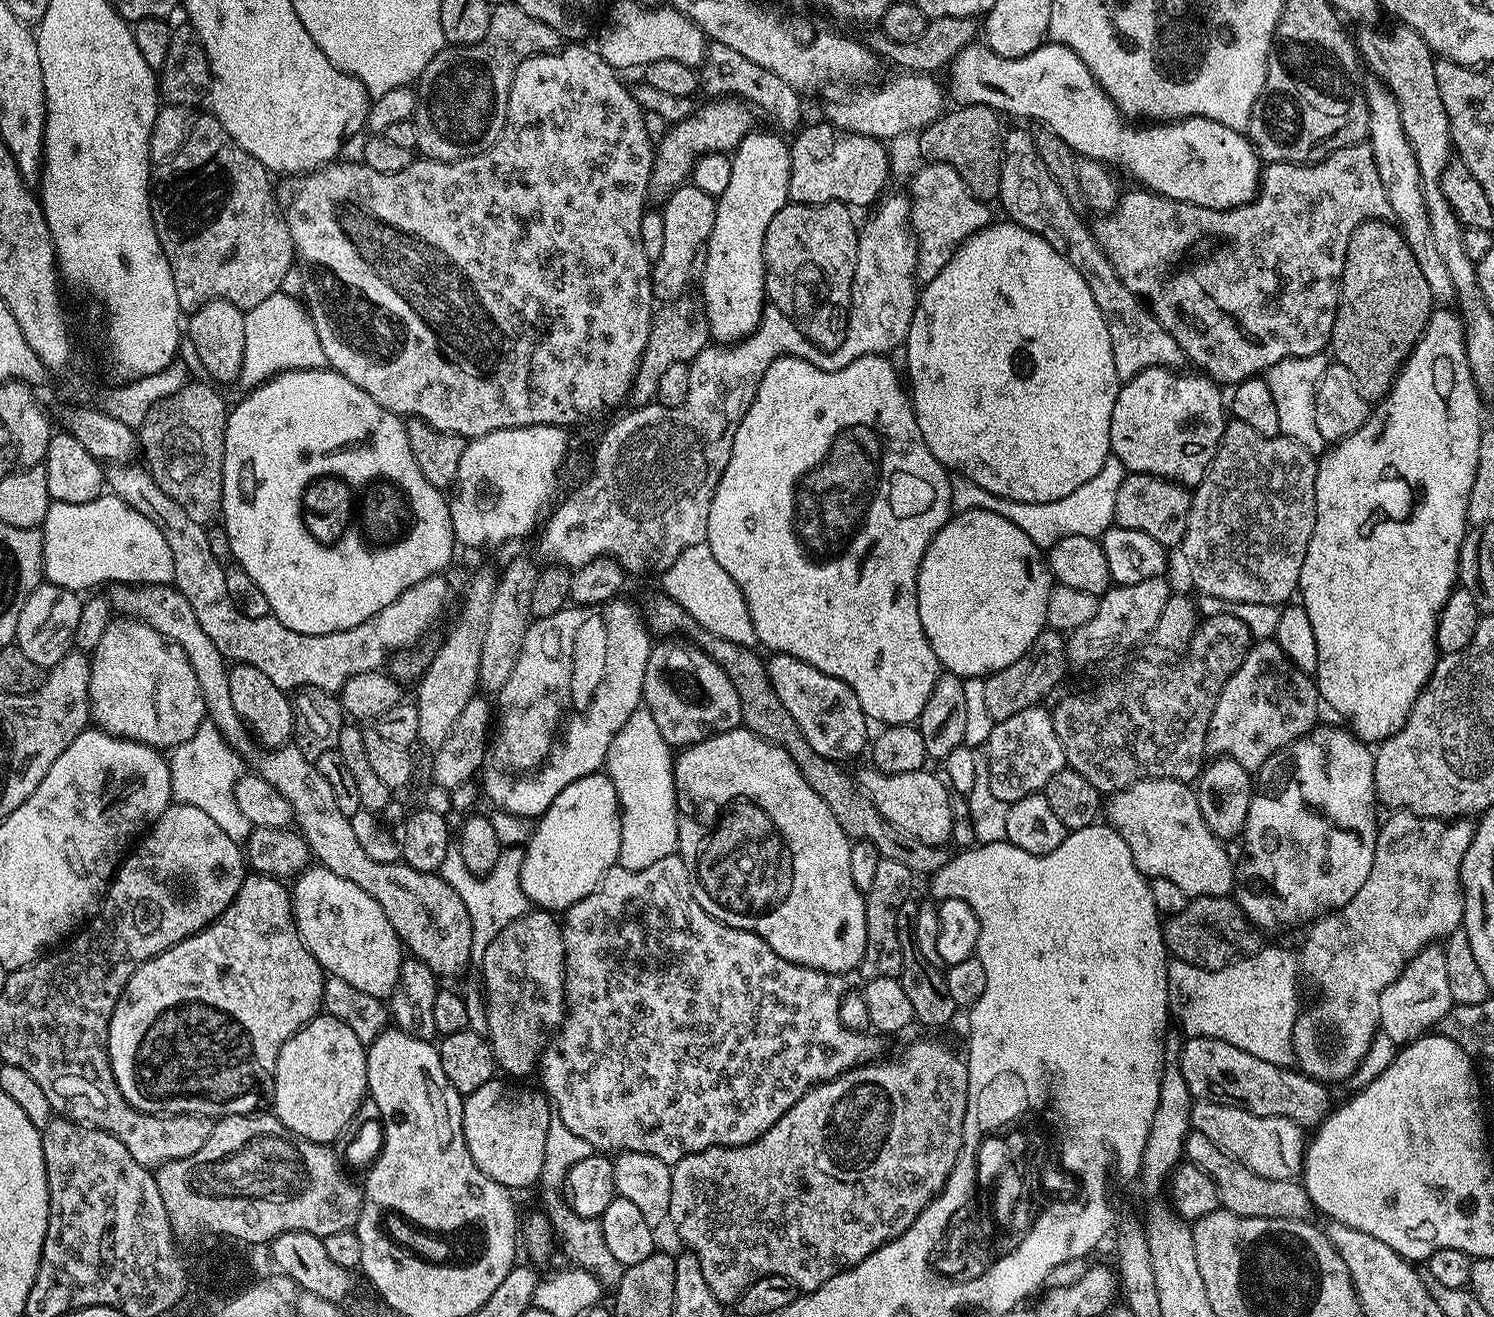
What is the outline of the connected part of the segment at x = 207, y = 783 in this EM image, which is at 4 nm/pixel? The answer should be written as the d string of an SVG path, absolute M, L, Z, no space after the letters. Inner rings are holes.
M207 718L202 722L202 726L198 726L194 738L171 749L168 760L173 801L186 806L198 806L198 810L203 810L221 830L226 830L226 835L235 844L239 845L243 845L247 841L253 826L250 818L246 818L246 814L242 814L242 810L238 810L238 802L232 793L233 781L231 779L203 780L200 777L200 764L236 764L241 763L241 760L240 753L224 741L224 735L220 733L218 726L214 726Z

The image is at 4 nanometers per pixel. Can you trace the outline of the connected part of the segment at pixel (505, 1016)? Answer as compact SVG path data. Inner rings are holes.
M530 910L522 918L510 922L486 946L482 961L484 967L484 1013L488 1015L486 1039L492 1047L496 1067L505 1077L528 1076L537 1071L540 1055L550 1043L550 1034L563 1024L564 1006L564 929L551 912Z

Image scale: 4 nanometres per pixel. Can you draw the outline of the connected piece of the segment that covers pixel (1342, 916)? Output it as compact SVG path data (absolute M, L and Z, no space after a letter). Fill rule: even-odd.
M1403 810L1393 811L1389 816L1392 817L1385 824L1383 821L1379 825L1374 862L1358 894L1354 894L1346 906L1319 917L1307 929L1304 949L1298 952L1303 975L1312 979L1320 997L1313 1008L1305 1007L1294 1022L1292 1054L1299 1071L1313 1080L1329 1082L1357 1075L1378 1033L1382 990L1398 978L1404 965L1409 964L1422 949L1433 942L1447 940L1450 933L1464 923L1464 888L1460 884L1460 871L1462 858L1476 833L1473 821L1419 816Z

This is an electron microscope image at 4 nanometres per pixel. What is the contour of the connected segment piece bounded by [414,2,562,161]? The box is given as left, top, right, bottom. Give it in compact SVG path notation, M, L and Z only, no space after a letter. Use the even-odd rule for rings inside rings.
M497 3L492 9L490 30L486 30L486 38L482 38L482 42L446 46L420 76L414 117L418 126L419 155L429 160L465 160L471 156L480 156L486 149L494 147L508 121L510 86L518 66L526 58L559 49L561 44L562 38L557 32L538 22L538 18L530 18L530 14L526 14L526 10L522 10L516 3Z

